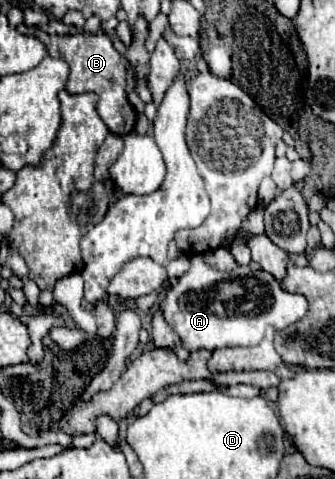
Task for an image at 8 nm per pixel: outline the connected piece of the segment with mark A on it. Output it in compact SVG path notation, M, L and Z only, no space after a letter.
M200 254L192 256L192 266L190 270L180 276L178 284L170 288L170 292L166 292L166 296L160 302L160 308L164 312L166 322L178 332L178 336L182 338L186 350L218 350L218 348L234 348L234 346L256 346L266 332L266 326L272 324L274 330L284 330L288 326L292 326L294 322L298 322L300 318L304 318L304 314L308 312L308 300L302 294L290 294L286 290L280 288L278 280L272 278L272 274L264 272L264 270L256 270L250 272L248 266L238 266L236 270L230 272L218 272L214 268L210 268Z

